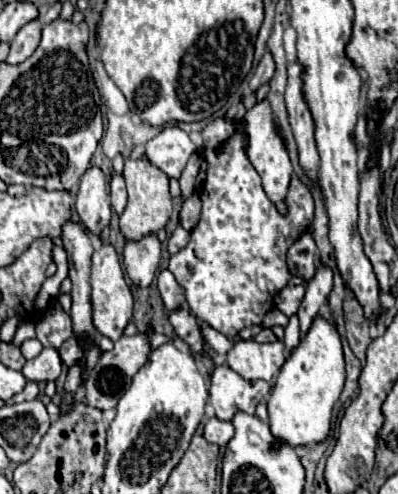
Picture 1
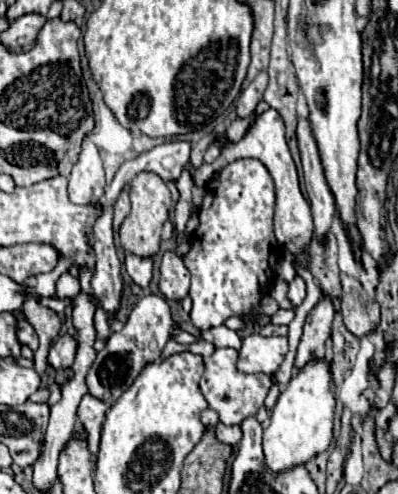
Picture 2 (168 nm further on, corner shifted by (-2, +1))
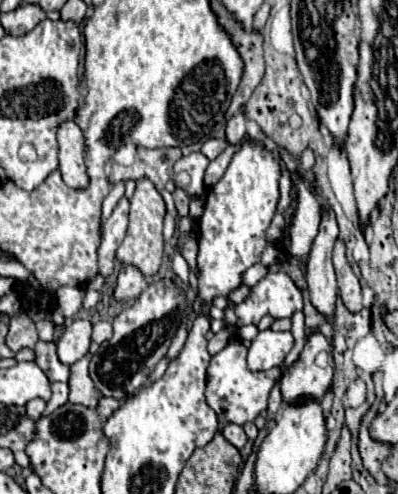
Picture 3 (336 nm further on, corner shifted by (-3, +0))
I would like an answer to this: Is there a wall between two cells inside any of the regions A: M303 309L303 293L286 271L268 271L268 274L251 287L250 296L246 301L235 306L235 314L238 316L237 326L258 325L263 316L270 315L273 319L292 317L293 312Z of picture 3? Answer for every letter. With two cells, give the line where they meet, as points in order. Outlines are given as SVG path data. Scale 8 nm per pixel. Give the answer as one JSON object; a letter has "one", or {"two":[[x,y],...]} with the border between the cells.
{"A":"one"}

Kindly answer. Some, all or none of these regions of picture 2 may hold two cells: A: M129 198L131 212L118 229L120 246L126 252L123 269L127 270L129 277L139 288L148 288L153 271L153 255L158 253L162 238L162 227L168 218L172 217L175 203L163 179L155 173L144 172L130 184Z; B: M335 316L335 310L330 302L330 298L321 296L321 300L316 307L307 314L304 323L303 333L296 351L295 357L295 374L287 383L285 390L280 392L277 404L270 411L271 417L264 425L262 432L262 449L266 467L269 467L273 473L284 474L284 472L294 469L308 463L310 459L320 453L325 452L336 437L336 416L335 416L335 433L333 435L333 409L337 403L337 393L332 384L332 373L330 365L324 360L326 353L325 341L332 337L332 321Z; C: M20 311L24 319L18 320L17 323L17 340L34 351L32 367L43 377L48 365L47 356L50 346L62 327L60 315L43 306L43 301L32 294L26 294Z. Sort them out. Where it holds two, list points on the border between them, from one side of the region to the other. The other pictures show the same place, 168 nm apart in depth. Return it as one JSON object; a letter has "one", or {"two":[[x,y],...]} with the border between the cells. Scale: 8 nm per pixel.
{"A":{"two":[[126,252],[139,256],[151,258]]},"B":{"two":[[323,358],[314,358],[300,369],[295,370]]},"C":{"two":[[24,317],[36,332],[39,342],[36,351]]}}

